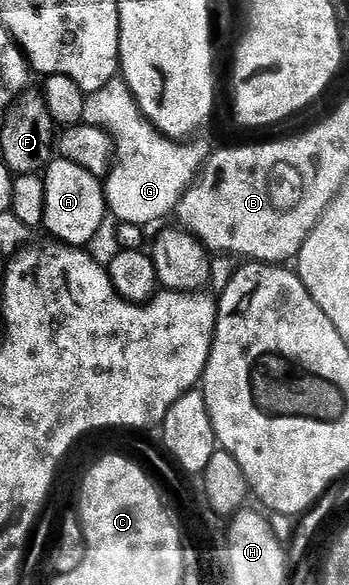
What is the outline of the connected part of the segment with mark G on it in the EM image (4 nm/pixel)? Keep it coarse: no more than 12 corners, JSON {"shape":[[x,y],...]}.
{"shape":[[127,82],[87,94],[83,124],[112,138],[117,222],[171,214],[200,149],[152,126]]}

